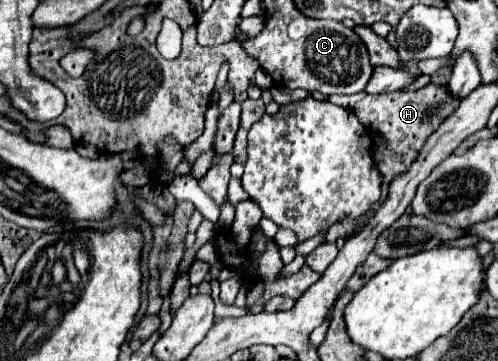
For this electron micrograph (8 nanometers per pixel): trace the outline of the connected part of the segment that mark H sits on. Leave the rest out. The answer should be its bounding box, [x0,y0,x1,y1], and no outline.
[353,84,459,200]

